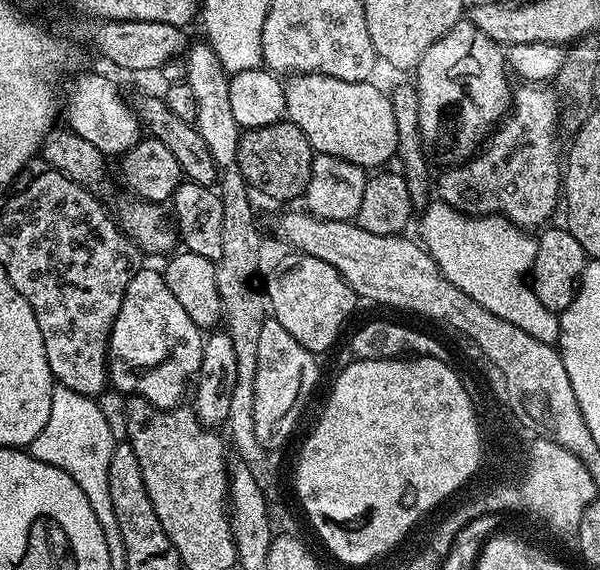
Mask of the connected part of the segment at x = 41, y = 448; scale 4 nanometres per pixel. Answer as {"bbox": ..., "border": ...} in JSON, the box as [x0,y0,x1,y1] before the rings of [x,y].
{"bbox":[30,384,122,547],"border":[[[57,384],[50,399],[50,419],[46,419],[46,427],[33,439],[30,452],[34,459],[50,463],[50,467],[58,467],[58,471],[66,471],[66,475],[82,487],[82,495],[86,495],[98,523],[102,523],[106,547],[109,547],[122,539],[118,519],[114,519],[114,502],[110,499],[110,455],[114,455],[118,437],[112,434],[112,425],[98,402]]]}

